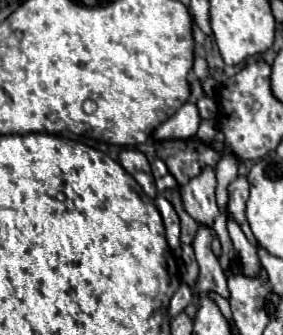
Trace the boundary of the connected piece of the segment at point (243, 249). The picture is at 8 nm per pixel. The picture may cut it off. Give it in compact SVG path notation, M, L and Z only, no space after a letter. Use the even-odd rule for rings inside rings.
M225 210L227 214L227 232L233 240L233 246L235 246L235 252L237 252L237 258L239 258L239 266L241 270L247 274L247 276L255 276L259 270L261 270L261 262L257 258L257 250L255 246L251 246L251 242L245 238L245 234L241 232L239 224L233 220L231 212Z

